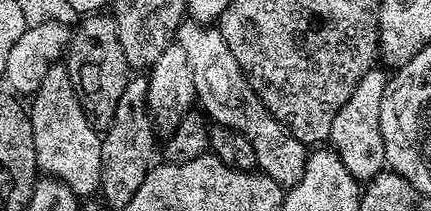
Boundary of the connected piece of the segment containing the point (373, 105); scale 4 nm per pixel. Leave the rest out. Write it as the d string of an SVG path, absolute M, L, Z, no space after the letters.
M379 68L365 72L357 88L353 88L353 96L349 96L349 100L345 100L345 104L341 104L341 108L333 116L333 128L329 139L330 149L334 150L337 156L341 156L341 164L345 164L352 176L363 184L387 166L385 140L381 136L381 100L385 96L389 78L382 72L384 73Z

